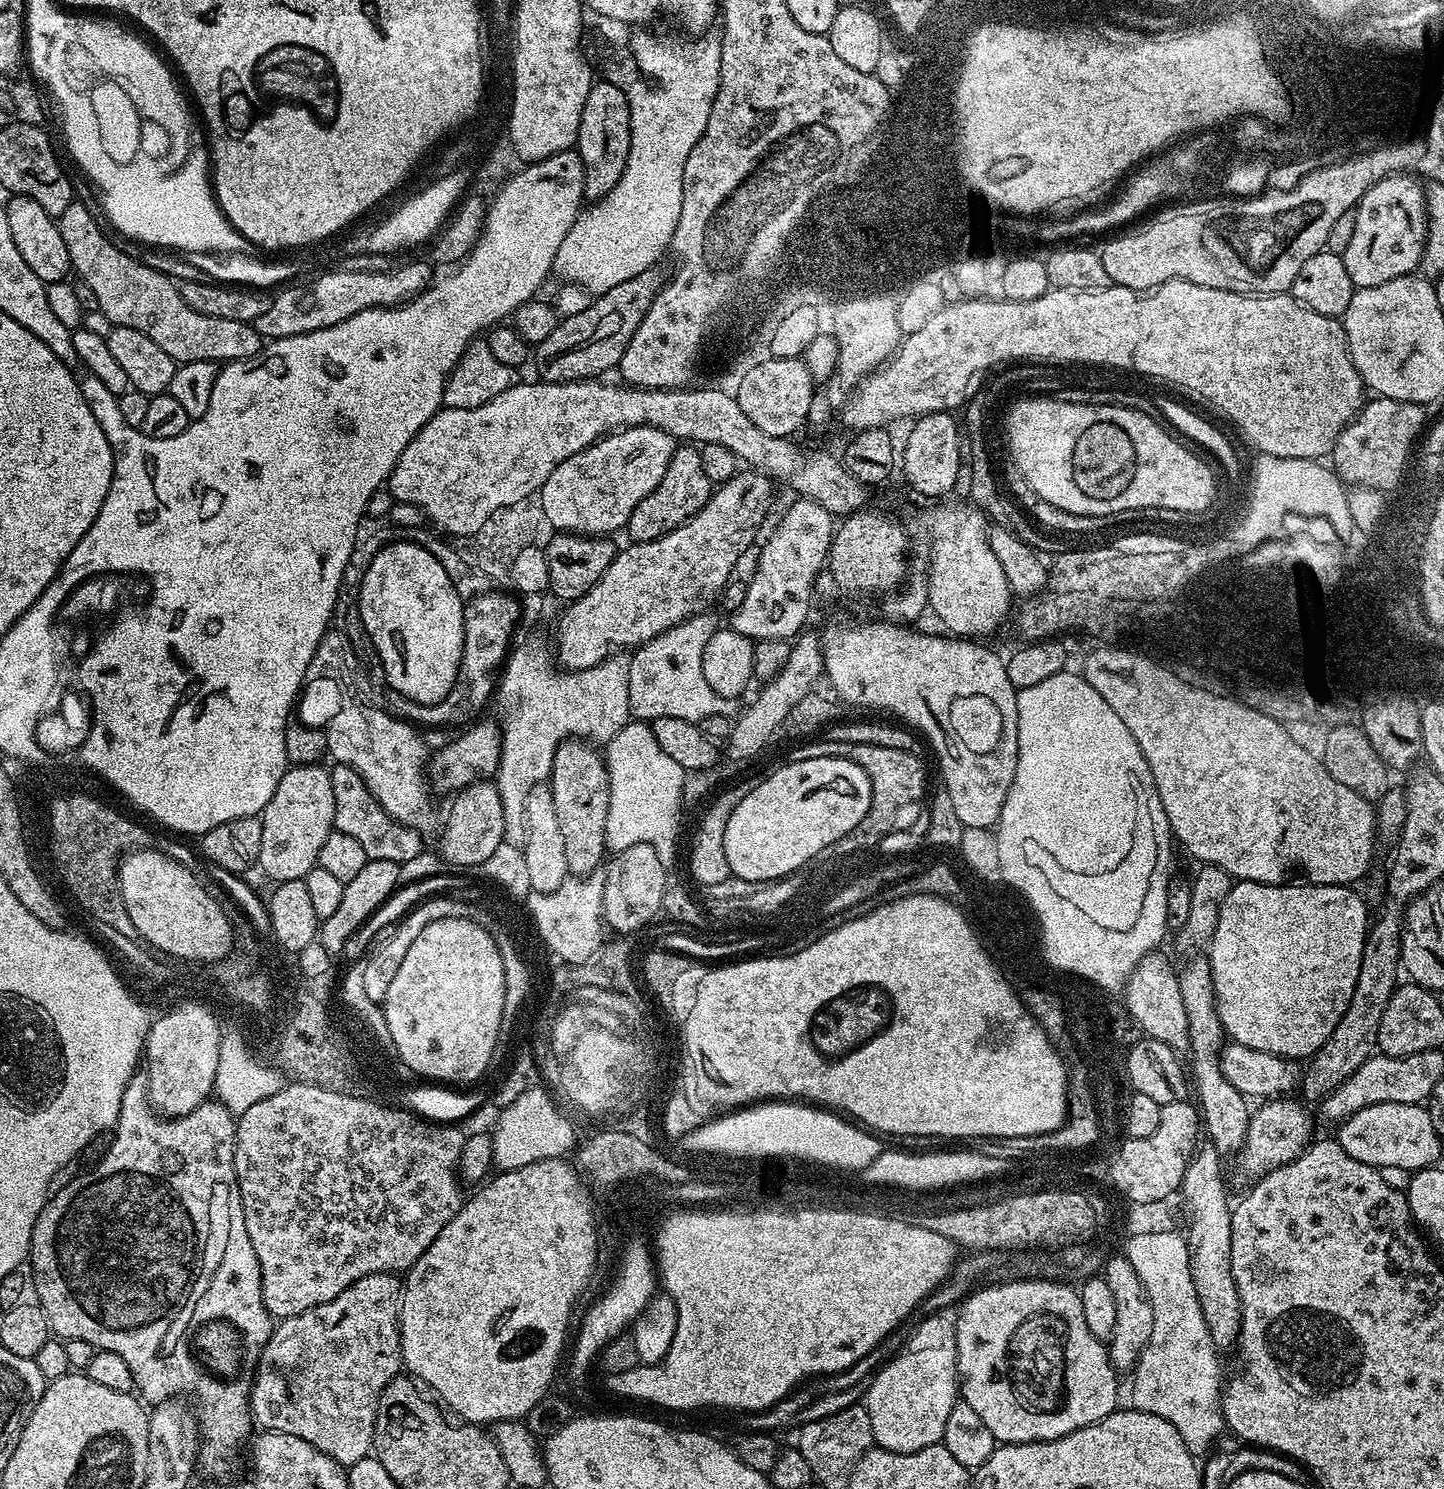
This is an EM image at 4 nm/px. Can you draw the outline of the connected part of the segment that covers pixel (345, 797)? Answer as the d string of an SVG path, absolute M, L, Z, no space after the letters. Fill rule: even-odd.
M336 764L331 769L334 786L334 828L342 834L350 834L356 839L362 850L366 850L369 860L389 860L400 865L414 858L422 851L420 832L391 820L386 810L372 796L366 782L346 764Z

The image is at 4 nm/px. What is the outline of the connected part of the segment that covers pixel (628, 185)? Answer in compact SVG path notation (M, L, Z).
M712 62L681 64L673 76L674 86L668 86L664 100L668 100L668 104L676 104L676 116L680 116L680 120L644 120L644 136L636 136L636 144L630 142L626 170L622 170L622 178L618 178L614 190L581 211L562 246L558 246L555 271L565 272L569 281L582 285L593 294L606 292L648 268L657 267L660 255L669 251L672 235L678 226L678 214L682 214L682 170L686 166L686 158L690 158L690 150L694 150L698 138L702 138L706 130L706 118L710 118L720 70Z

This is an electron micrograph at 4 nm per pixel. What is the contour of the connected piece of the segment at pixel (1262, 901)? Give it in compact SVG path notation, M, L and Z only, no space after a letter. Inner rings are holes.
M1252 880L1233 883L1224 908L1220 912L1216 932L1212 935L1210 947L1206 952L1208 962L1212 966L1212 981L1214 982L1218 1018L1225 1033L1237 1044L1248 1044L1250 1050L1262 1050L1275 1056L1286 1056L1297 1062L1303 1061L1303 1056L1305 1058L1315 1056L1317 1050L1330 1038L1330 1034L1334 1034L1334 1026L1338 1026L1338 1022L1342 1022L1342 1014L1346 1014L1346 1006L1350 1006L1352 1001L1358 970L1362 966L1364 940L1368 936L1370 927L1368 908L1364 905L1363 898L1358 893L1352 892L1356 890L1342 884L1303 883L1255 884Z

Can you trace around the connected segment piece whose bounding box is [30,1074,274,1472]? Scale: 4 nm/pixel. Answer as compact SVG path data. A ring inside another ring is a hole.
M140 1074L133 1076L132 1081L128 1083L128 1089L124 1092L120 1118L116 1121L114 1129L116 1141L109 1146L108 1153L101 1158L100 1165L93 1172L70 1181L65 1188L55 1189L54 1195L38 1214L38 1222L32 1231L30 1249L30 1265L32 1264L30 1280L34 1285L34 1296L36 1292L35 1299L46 1314L49 1329L59 1339L66 1341L82 1338L82 1342L90 1342L99 1351L119 1354L129 1364L130 1371L134 1374L135 1391L149 1405L157 1406L173 1398L180 1398L183 1392L189 1392L196 1399L196 1408L200 1411L198 1432L202 1437L198 1444L198 1460L202 1468L208 1472L222 1471L235 1458L240 1443L253 1435L254 1421L250 1407L252 1385L258 1371L260 1355L266 1342L272 1337L274 1327L274 1317L264 1305L260 1263L254 1254L250 1234L246 1234L246 1218L236 1181L234 1166L236 1121L237 1117L232 1111L216 1098L205 1100L185 1116L161 1118L148 1103L147 1079Z

